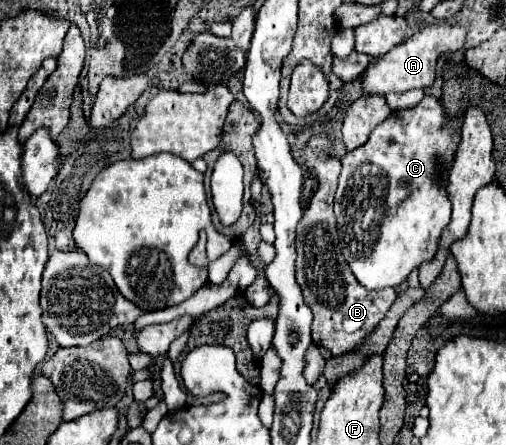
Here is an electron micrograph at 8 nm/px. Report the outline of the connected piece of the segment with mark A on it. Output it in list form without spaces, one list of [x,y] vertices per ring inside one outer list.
[[[433,23],[433,25],[423,25],[415,35],[393,47],[389,53],[373,61],[367,71],[363,73],[363,91],[365,93],[379,93],[387,95],[391,91],[395,93],[405,93],[411,89],[427,89],[435,81],[435,65],[441,53],[449,51],[459,51],[465,45],[465,35],[467,29],[459,25],[449,25],[449,23]]]

